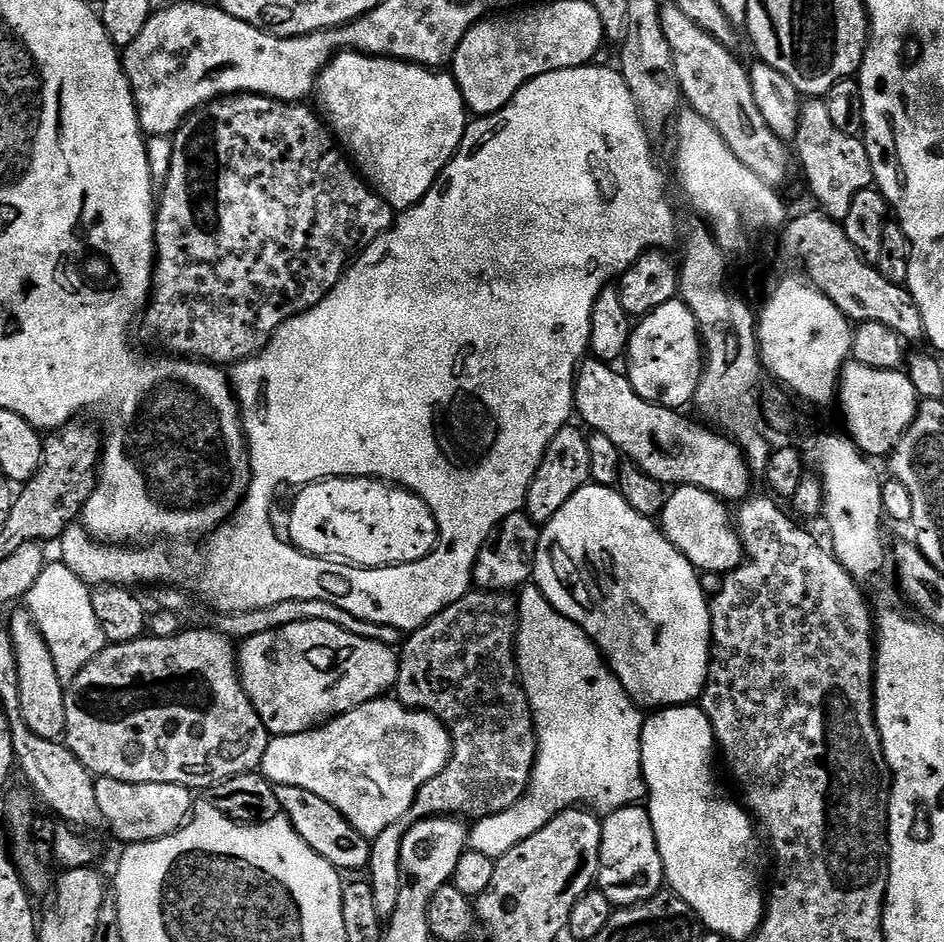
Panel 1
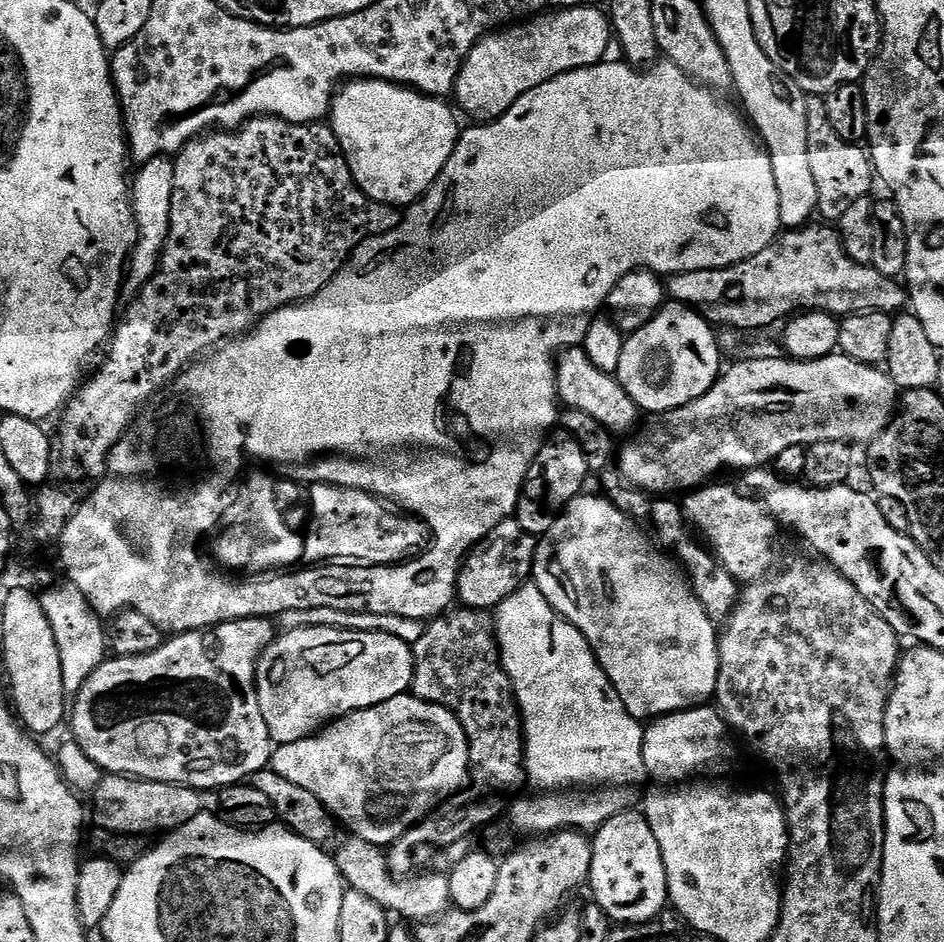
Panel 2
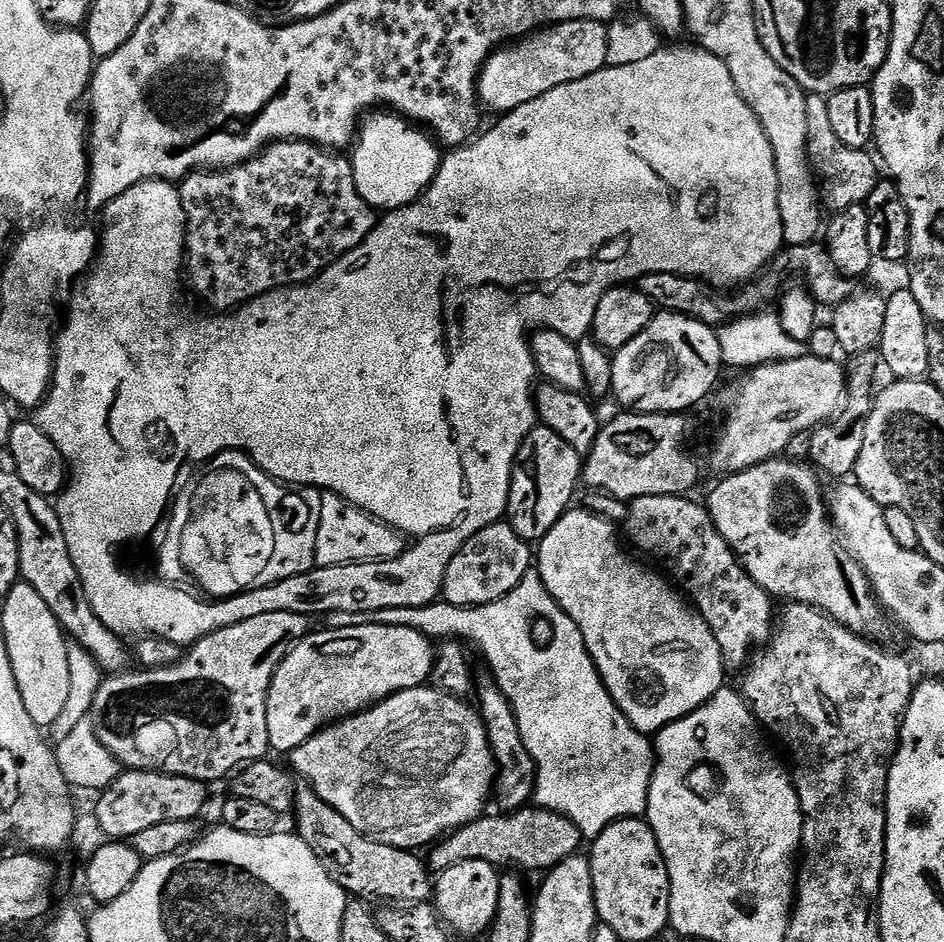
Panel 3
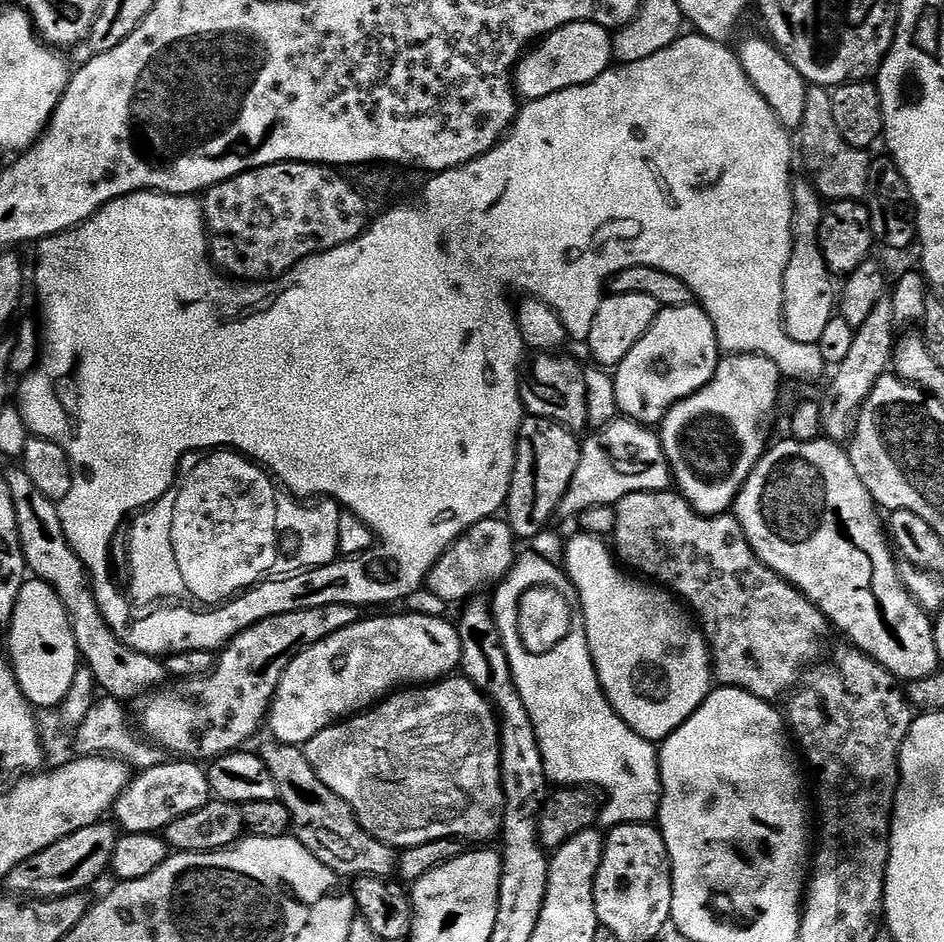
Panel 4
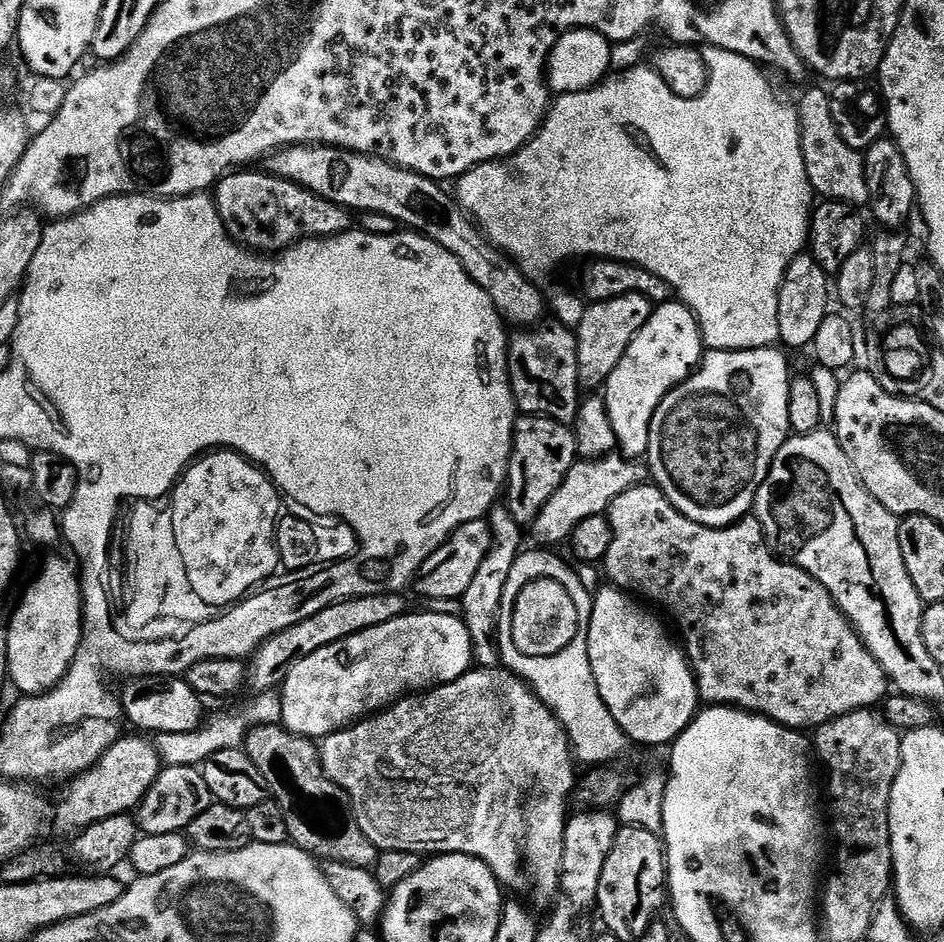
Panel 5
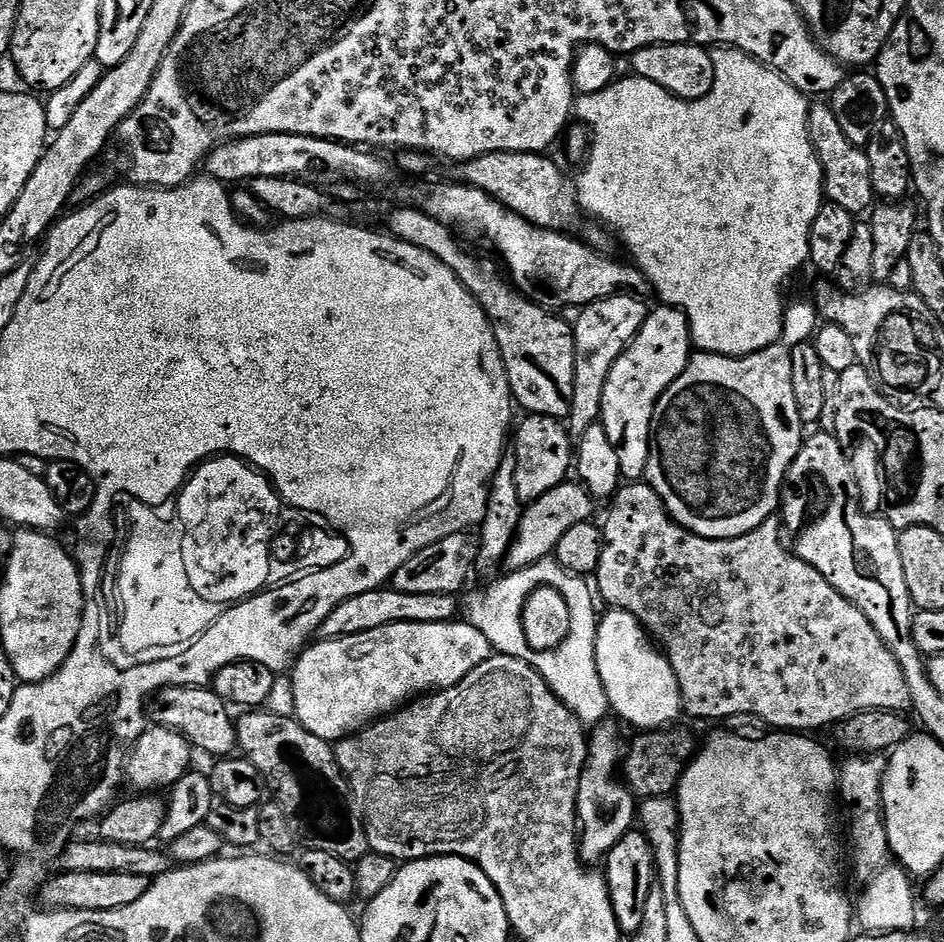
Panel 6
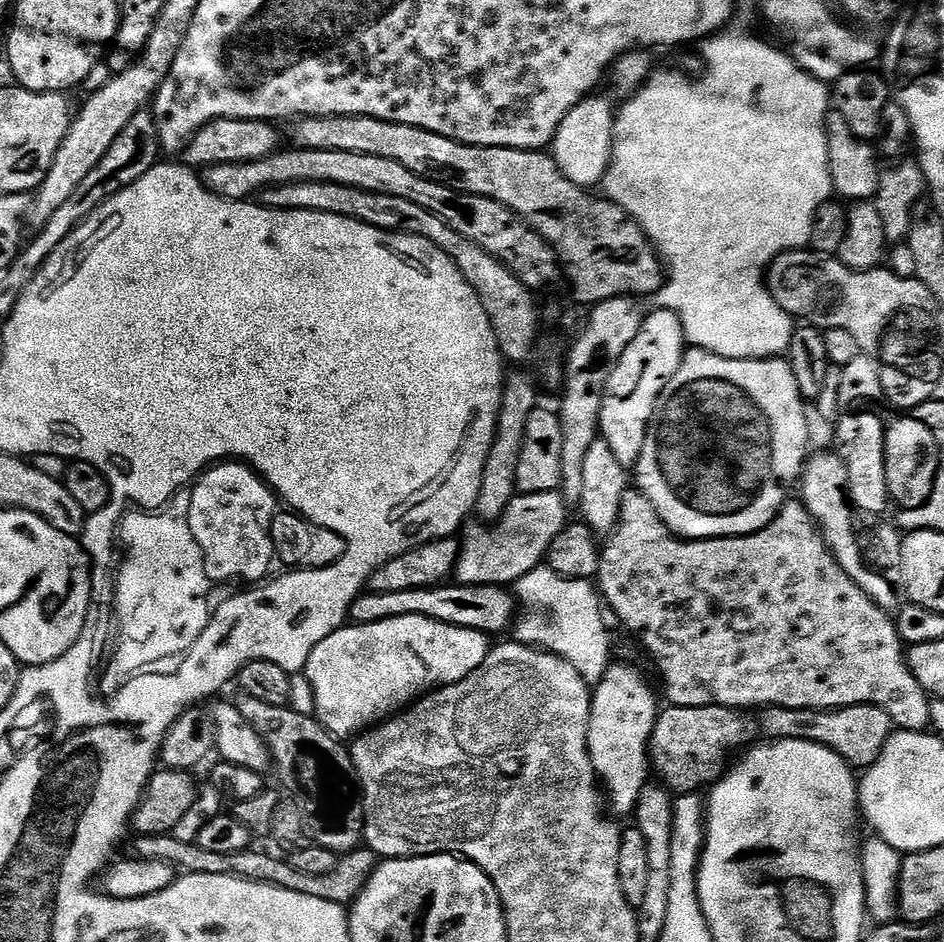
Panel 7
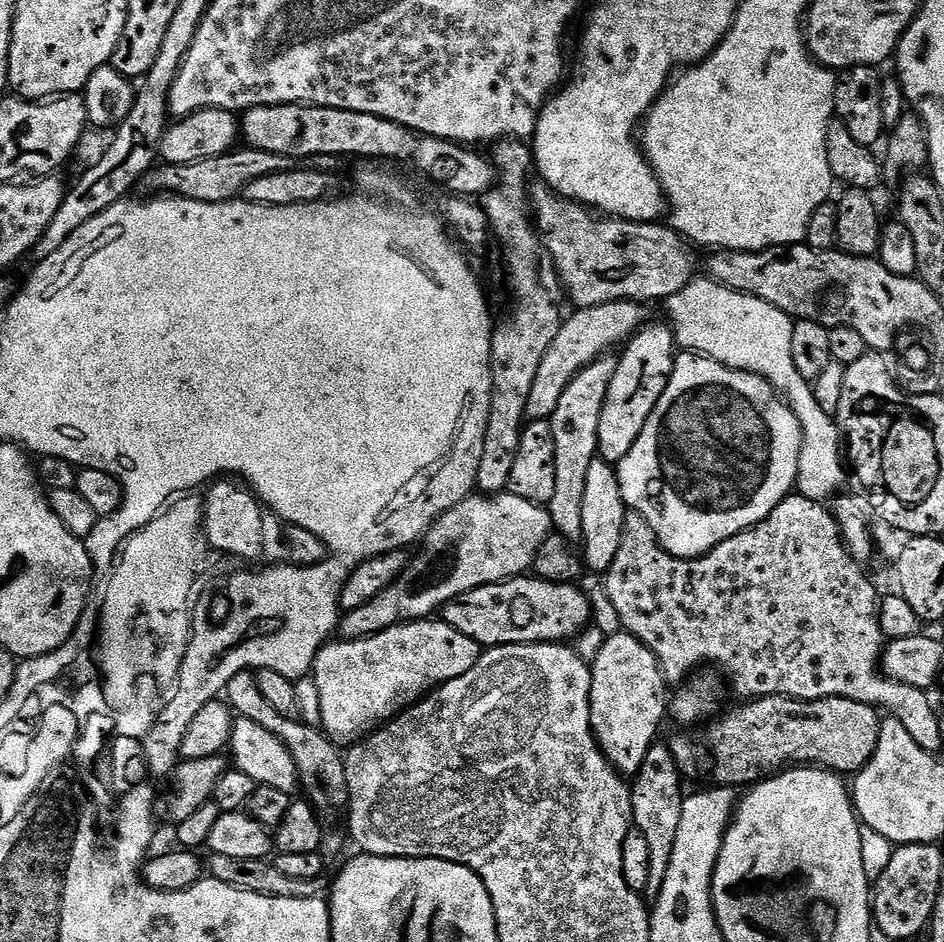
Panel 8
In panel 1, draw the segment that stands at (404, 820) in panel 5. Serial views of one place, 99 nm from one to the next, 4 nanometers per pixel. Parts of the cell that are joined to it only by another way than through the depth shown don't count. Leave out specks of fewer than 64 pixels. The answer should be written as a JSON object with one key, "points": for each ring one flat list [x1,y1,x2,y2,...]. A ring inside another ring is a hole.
{"points":[[381,698,366,702,349,712,343,712,340,716,334,716,327,724,321,724,320,727,313,728,310,732,290,734,289,736,272,736,266,746,266,754,262,758,259,771,267,780,272,781,273,785,298,786,302,790,310,790,310,794,318,794,318,798,322,798,335,812,340,813,358,834,375,838,378,834,382,834,382,830,386,830,386,826,394,826,394,822,398,822,398,818,402,818,402,814,406,814,406,810,410,810,410,806,422,790,422,786,426,786,434,777,442,774,442,770,448,765,451,756,452,739,448,737,448,729,444,727,438,717,432,715,431,712,417,712,414,708,407,708,405,704,401,704,395,698]]}

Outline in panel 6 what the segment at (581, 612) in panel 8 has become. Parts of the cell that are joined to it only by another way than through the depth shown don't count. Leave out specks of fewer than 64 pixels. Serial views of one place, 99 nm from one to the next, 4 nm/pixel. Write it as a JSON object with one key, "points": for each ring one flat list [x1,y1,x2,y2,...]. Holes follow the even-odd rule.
{"points":[[391,586,375,588,366,594,354,594,354,598,346,598,320,624,318,636,320,640,337,640,343,636,362,634,370,630,378,630,382,626,390,626,398,622,418,622,419,624,443,624,457,619,455,595,446,594,406,594,398,592]]}

